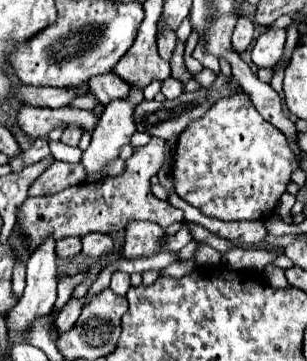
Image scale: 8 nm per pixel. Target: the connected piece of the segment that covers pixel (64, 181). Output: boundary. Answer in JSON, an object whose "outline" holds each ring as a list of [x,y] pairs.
{"outline":[[[56,160],[28,190],[30,196],[48,196],[48,194],[58,194],[66,190],[68,186],[78,186],[86,180],[88,172],[82,166],[82,162],[70,164],[70,162],[60,162]]]}

